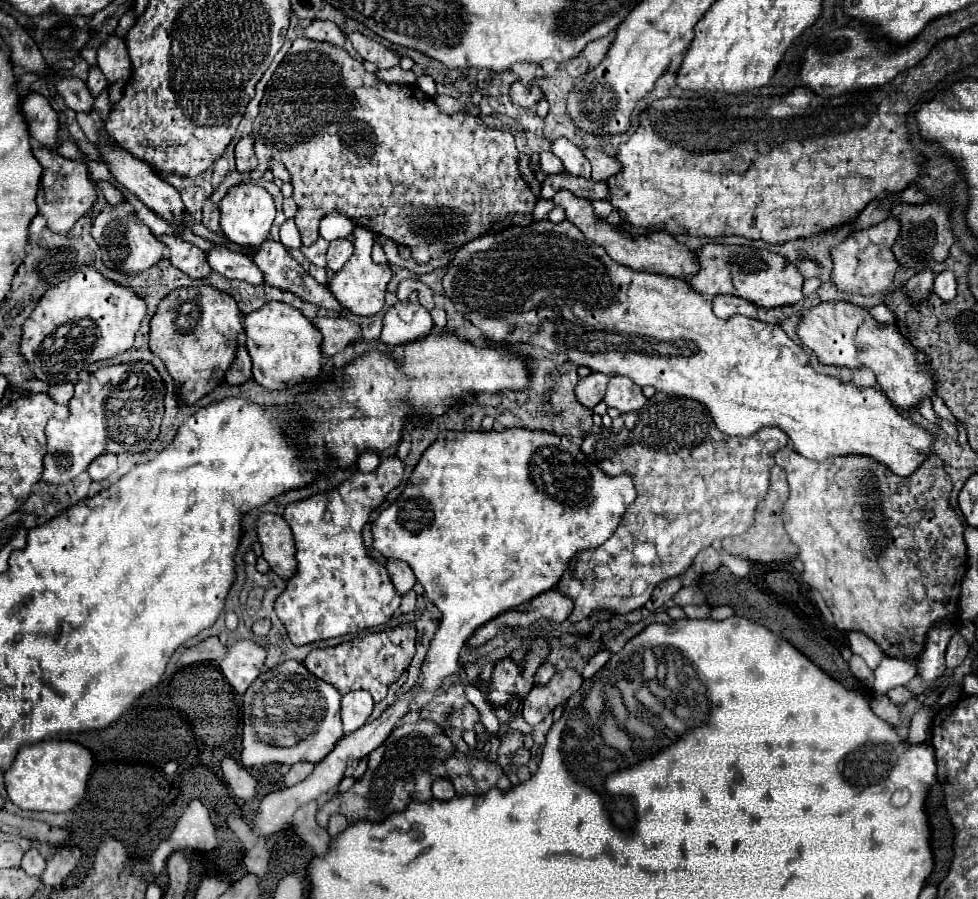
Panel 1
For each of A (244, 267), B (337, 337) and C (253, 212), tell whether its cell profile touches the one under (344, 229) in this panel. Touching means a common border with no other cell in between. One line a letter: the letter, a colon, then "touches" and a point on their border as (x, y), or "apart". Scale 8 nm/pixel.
A: apart
B: apart
C: apart

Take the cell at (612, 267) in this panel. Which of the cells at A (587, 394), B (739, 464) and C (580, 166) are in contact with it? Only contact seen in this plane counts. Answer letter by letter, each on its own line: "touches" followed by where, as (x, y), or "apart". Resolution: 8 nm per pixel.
A: touches (601, 373)
B: touches (716, 424)
C: apart

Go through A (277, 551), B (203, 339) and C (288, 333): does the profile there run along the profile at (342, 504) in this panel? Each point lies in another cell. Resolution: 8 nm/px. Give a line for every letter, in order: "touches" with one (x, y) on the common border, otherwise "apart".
A: touches (294, 545)
B: apart
C: apart

